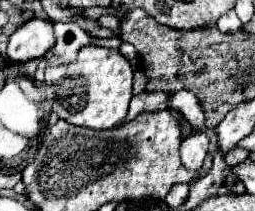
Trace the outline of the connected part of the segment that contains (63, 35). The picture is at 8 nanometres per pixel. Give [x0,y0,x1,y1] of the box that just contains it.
[41,23,122,63]

